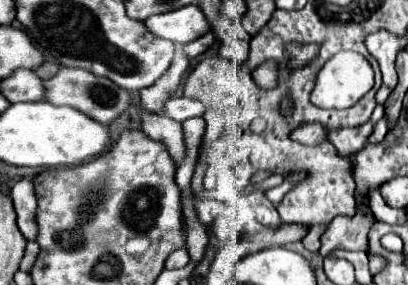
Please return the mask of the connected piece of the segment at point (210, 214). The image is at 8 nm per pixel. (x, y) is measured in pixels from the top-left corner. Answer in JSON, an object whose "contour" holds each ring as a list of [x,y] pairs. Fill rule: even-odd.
{"contour":[[[202,201],[195,205],[198,219],[202,221],[207,227],[210,227],[221,212],[226,212],[226,206],[219,201]]]}

